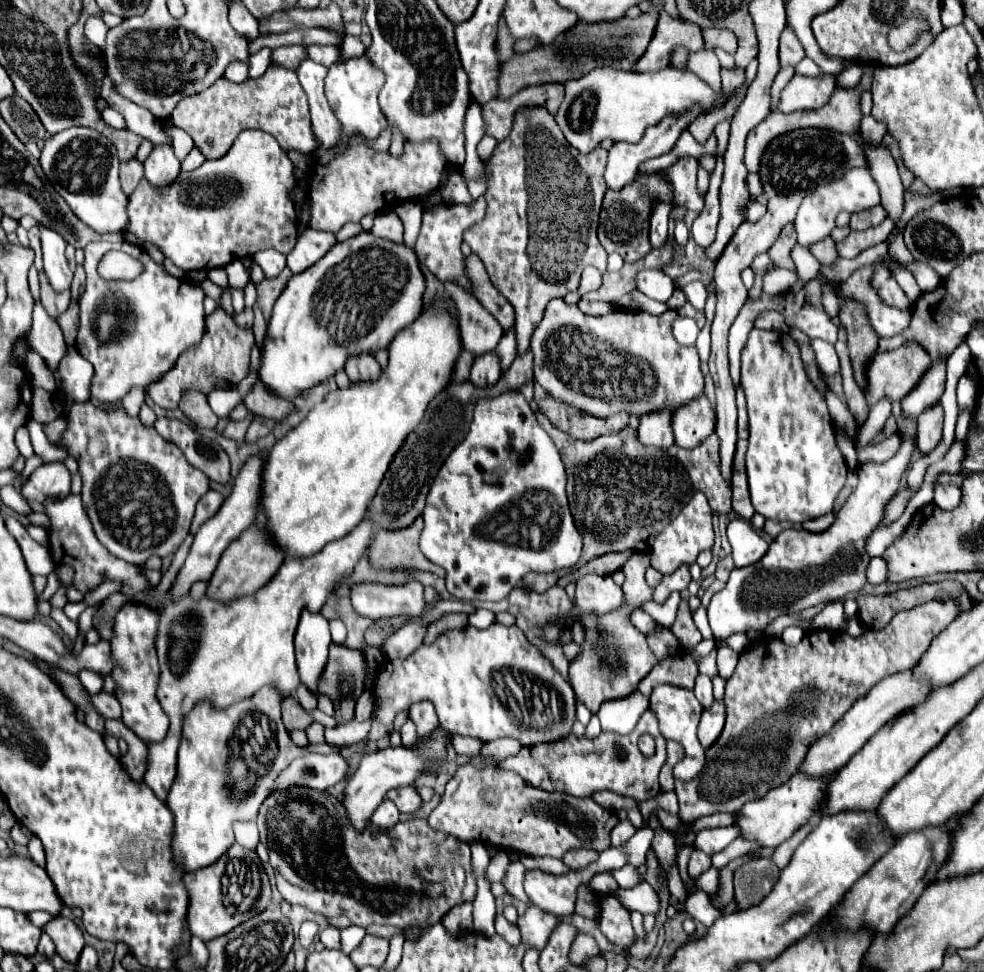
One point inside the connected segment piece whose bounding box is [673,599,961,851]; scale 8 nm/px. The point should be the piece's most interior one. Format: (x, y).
(828, 671)

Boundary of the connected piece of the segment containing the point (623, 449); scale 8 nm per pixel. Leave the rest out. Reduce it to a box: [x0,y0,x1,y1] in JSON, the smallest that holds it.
[537,413,731,565]

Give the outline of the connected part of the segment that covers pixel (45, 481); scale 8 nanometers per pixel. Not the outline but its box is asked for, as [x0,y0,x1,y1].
[21,463,71,503]

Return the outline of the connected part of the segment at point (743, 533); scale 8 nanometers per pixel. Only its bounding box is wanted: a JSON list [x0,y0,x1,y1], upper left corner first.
[727,519,769,567]

